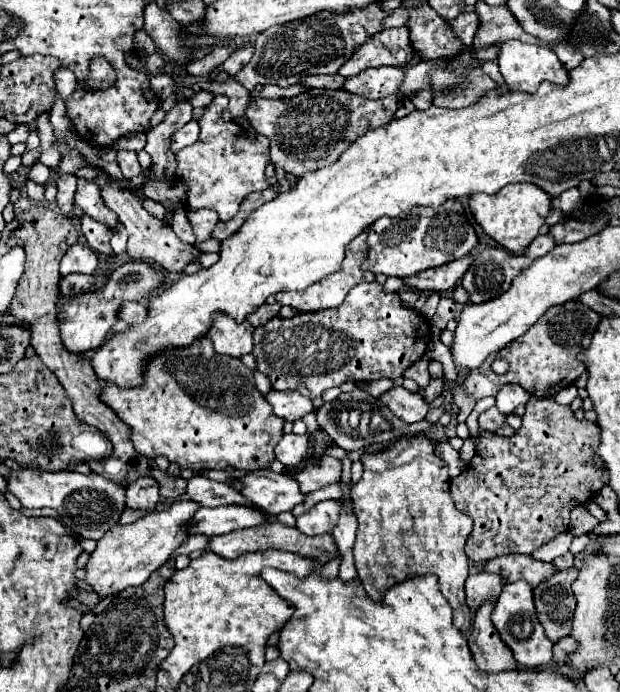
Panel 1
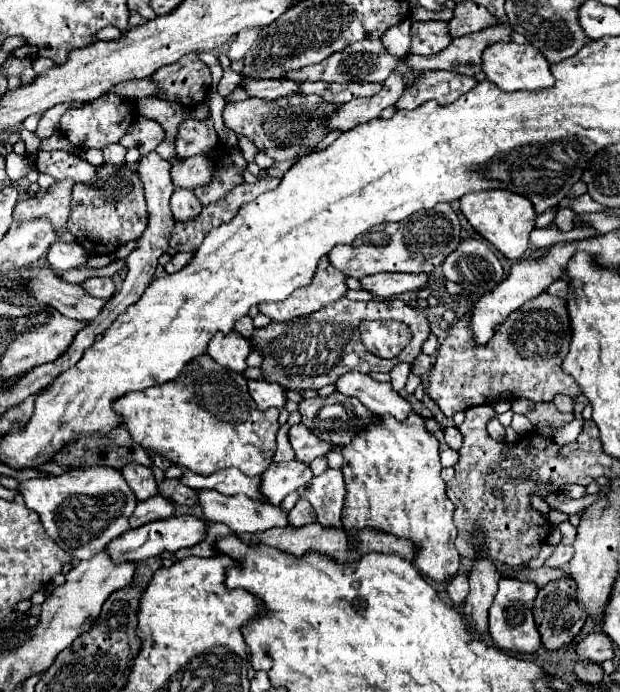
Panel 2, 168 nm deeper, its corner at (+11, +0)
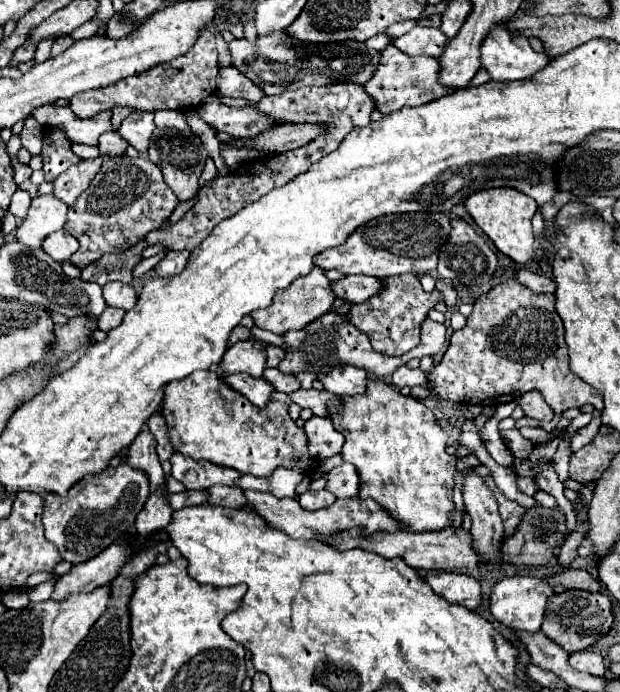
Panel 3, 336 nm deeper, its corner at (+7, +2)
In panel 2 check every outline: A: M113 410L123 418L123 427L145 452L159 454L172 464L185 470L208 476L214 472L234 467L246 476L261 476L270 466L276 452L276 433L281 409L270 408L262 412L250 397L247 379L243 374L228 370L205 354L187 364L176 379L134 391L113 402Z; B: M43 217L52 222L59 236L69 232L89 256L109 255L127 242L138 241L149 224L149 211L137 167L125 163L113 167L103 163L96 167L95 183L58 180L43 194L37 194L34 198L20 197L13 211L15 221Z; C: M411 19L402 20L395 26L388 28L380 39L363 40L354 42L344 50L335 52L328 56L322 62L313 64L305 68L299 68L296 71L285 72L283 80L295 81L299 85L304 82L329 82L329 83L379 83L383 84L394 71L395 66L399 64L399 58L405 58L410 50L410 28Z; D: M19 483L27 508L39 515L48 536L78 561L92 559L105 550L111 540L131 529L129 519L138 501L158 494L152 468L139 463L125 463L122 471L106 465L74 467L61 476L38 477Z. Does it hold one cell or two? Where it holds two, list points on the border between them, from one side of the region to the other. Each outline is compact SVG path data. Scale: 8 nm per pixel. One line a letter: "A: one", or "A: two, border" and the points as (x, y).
A: one
B: two, border (76, 183), (71, 191), (69, 217), (65, 226), (57, 231)
C: two, border (380, 39), (381, 45), (390, 54), (399, 57)
D: two, border (121, 471), (125, 482), (138, 500)

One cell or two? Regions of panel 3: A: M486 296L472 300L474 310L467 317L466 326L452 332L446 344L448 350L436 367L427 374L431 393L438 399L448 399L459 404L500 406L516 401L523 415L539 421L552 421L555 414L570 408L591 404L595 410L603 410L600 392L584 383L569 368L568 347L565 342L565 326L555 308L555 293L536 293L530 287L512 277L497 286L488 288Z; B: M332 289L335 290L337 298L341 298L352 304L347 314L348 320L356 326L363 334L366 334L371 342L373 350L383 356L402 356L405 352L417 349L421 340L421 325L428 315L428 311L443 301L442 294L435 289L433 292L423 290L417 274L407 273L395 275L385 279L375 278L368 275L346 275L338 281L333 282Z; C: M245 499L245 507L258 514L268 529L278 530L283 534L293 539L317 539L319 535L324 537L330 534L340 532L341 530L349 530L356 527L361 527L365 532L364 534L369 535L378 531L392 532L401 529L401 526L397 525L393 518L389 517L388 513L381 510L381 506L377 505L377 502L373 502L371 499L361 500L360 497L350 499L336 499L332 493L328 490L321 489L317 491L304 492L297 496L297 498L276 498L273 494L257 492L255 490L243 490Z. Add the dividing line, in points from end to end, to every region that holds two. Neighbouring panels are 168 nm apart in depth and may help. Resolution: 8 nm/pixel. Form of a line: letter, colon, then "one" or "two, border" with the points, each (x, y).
A: two, border (514, 400), (527, 391), (535, 390), (555, 413)
B: two, border (385, 279), (386, 285), (375, 296), (352, 305)
C: two, border (297, 498), (296, 501), (309, 511), (323, 508), (337, 499)

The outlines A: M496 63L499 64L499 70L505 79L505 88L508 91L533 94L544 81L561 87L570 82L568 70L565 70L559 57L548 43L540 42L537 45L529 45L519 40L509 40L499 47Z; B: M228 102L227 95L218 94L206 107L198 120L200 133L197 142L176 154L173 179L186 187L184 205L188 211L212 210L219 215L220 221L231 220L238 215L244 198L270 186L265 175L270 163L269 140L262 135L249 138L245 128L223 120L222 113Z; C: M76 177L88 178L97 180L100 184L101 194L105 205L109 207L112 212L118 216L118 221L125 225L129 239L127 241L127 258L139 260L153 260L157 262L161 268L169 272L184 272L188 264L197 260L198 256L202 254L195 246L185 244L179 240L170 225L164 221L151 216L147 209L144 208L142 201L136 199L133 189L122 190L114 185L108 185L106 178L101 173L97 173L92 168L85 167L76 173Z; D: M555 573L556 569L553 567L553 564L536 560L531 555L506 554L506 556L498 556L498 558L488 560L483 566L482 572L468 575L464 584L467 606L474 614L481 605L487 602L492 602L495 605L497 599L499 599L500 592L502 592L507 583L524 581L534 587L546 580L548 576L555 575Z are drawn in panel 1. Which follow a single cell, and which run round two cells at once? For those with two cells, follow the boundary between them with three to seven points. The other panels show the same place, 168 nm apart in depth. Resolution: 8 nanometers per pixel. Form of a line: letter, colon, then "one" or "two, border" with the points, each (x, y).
A: one
B: one
C: one
D: two, border (483, 571), (502, 575), (509, 582)

